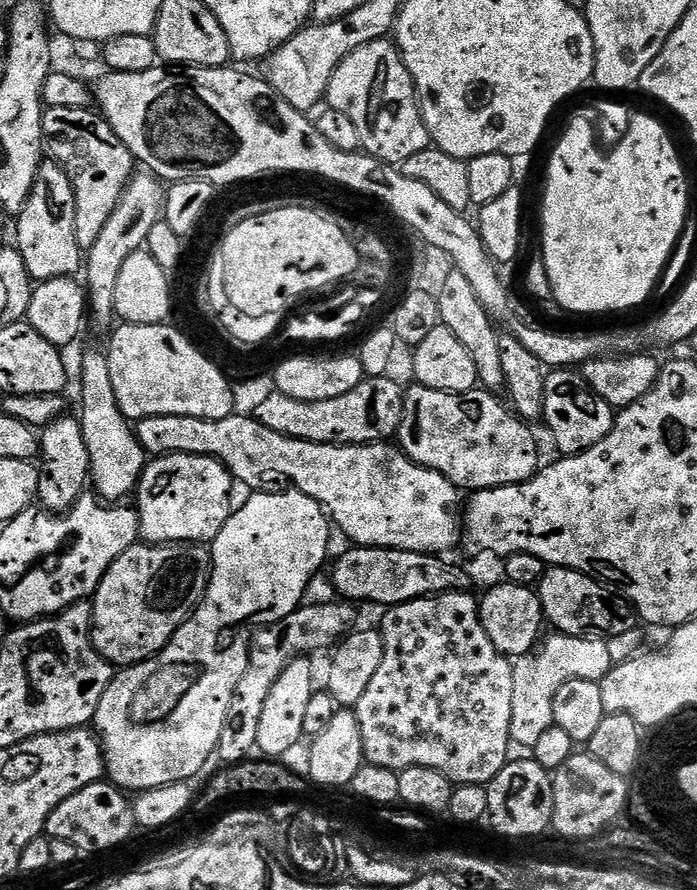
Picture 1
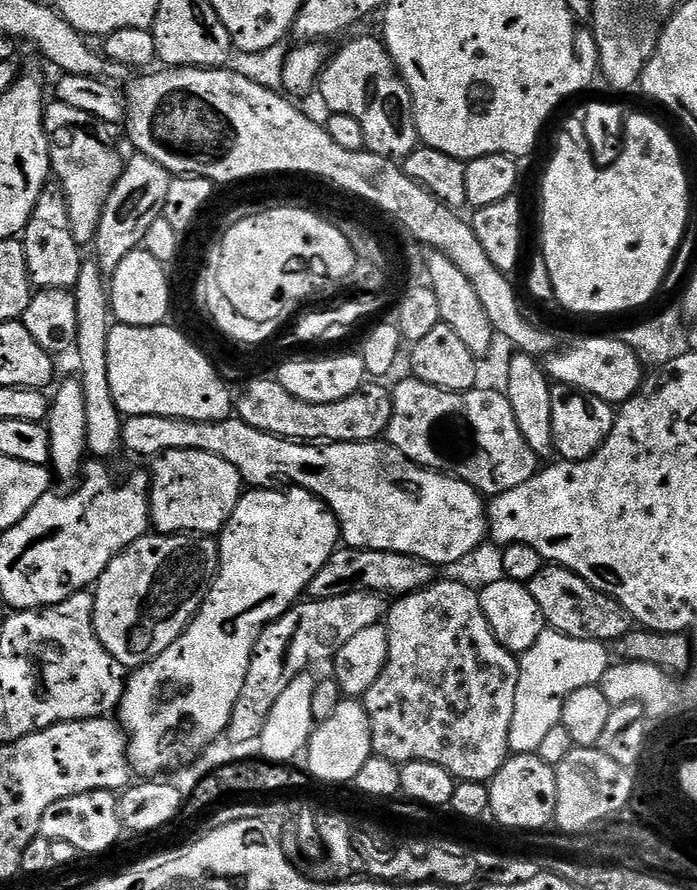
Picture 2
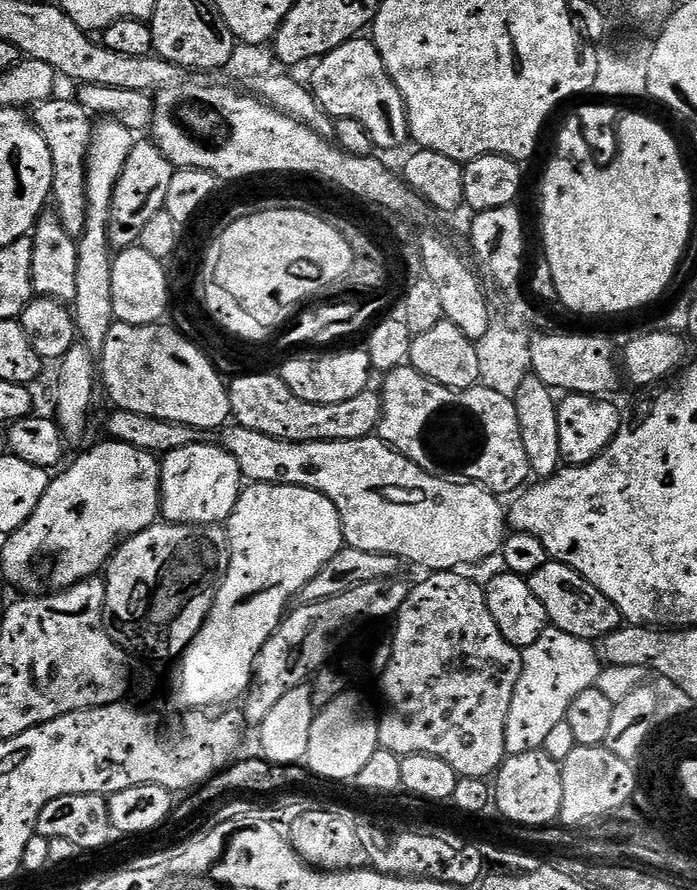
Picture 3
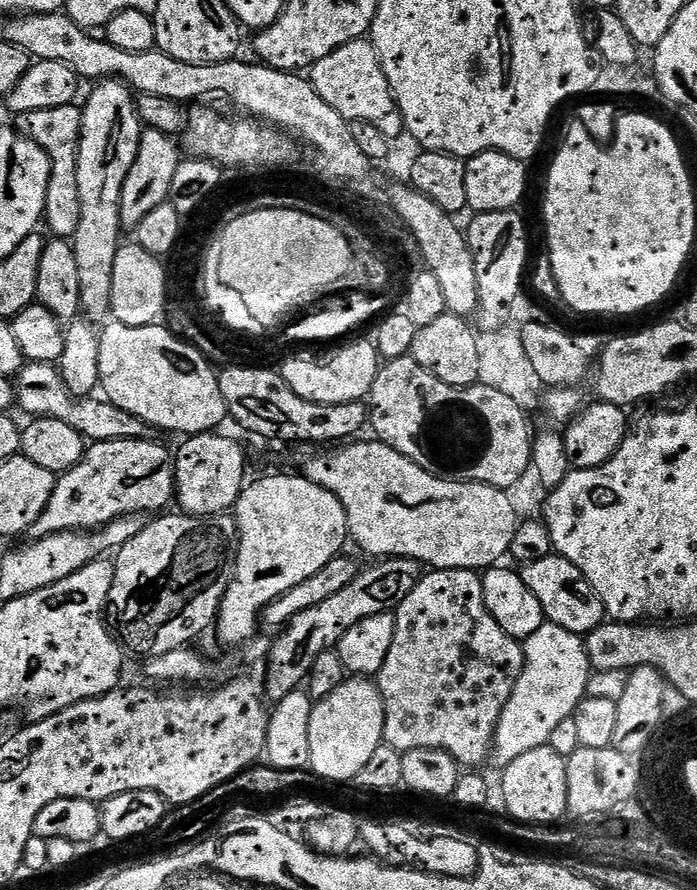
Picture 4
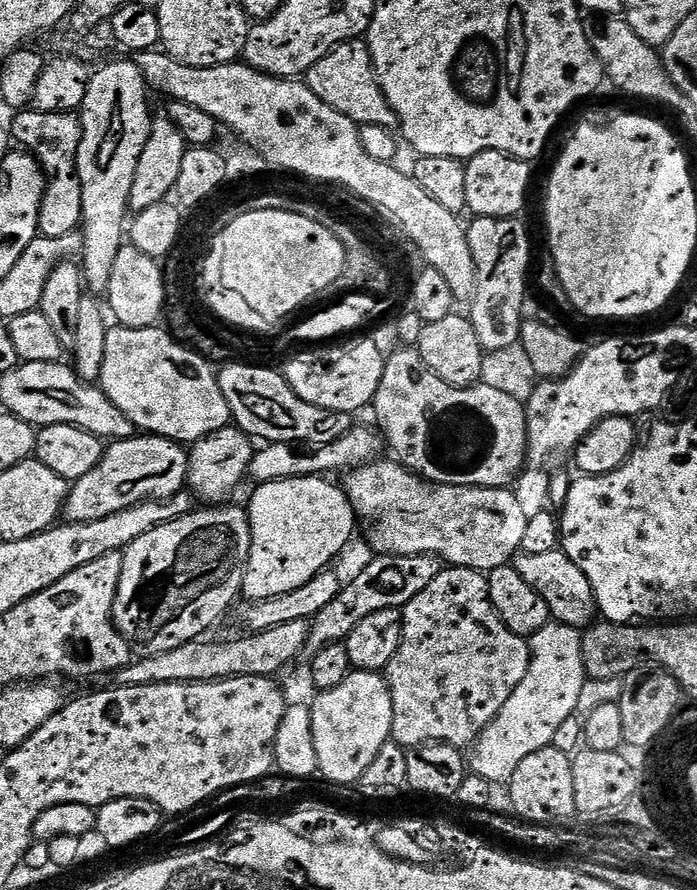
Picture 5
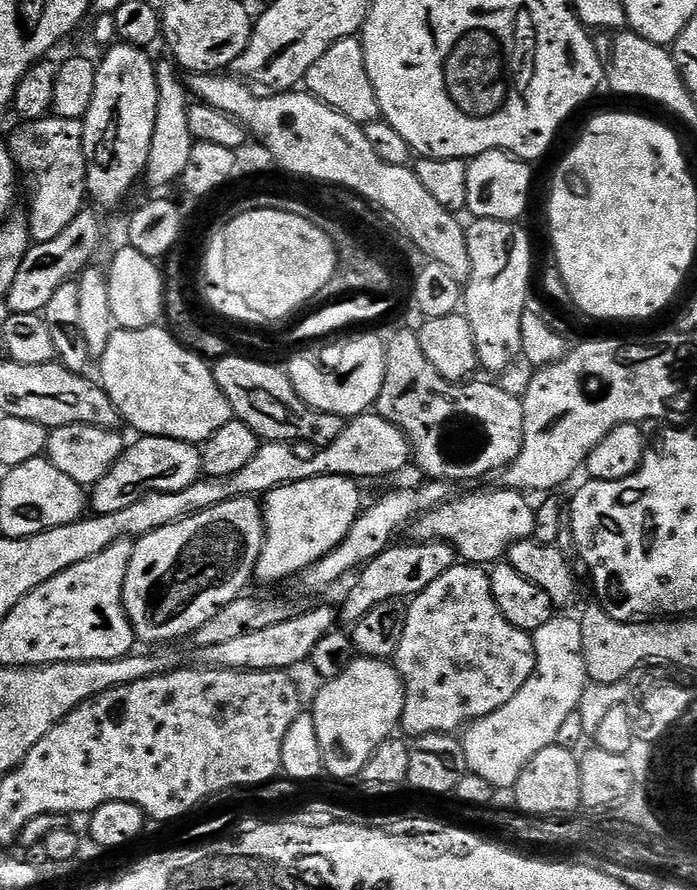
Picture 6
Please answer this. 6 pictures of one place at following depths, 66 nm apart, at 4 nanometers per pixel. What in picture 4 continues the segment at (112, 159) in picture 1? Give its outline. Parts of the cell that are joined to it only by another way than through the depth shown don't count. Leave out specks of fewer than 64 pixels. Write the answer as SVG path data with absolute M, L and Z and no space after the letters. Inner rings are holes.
M76 104L54 106L54 110L30 110L15 117L15 127L23 136L29 136L38 146L46 149L52 159L50 186L46 194L44 220L46 228L56 238L70 238L78 230L80 203L78 202L78 178L76 177L76 149L80 142L81 109Z

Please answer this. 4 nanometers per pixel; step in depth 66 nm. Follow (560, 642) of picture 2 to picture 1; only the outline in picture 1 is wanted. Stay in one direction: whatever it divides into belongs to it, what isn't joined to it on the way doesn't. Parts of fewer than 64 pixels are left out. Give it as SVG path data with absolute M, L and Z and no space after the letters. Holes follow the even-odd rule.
M545 635L535 650L515 657L514 706L510 714L510 734L513 745L532 748L554 728L554 694L571 680L603 680L612 667L607 639L587 636Z

